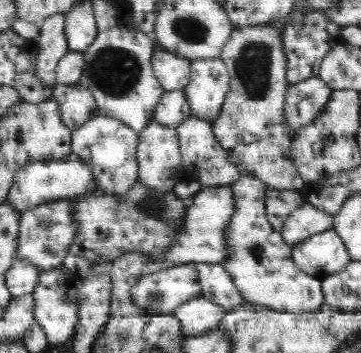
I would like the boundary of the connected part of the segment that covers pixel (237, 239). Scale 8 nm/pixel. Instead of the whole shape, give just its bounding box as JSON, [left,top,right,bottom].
[222,174,324,314]

